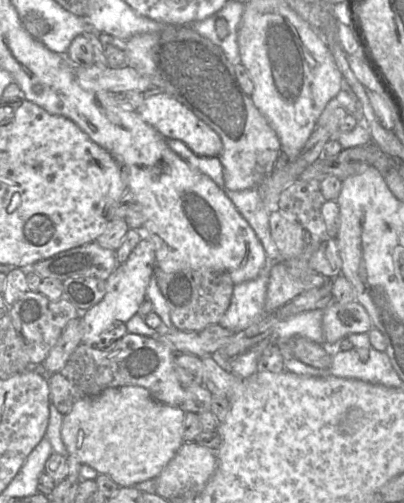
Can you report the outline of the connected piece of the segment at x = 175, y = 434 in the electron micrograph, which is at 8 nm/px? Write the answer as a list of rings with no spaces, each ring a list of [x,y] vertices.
[[[124,385],[111,387],[96,396],[78,400],[72,410],[64,415],[61,438],[69,455],[81,464],[108,475],[119,487],[132,487],[137,483],[155,478],[173,458],[183,444],[183,422],[185,412],[155,400],[142,386]]]

